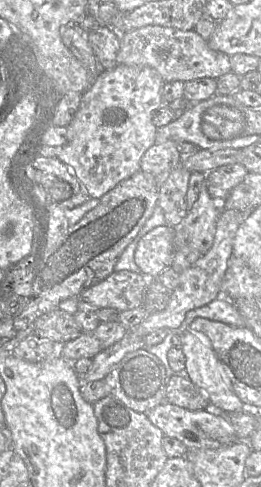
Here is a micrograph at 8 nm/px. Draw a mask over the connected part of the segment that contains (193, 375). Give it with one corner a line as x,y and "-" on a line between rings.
188,329
180,334
180,340
180,348
185,356
185,371
175,374
185,374
202,389
209,399
209,405
225,413
242,412
244,404
234,393
228,374
213,351
208,337
201,332

